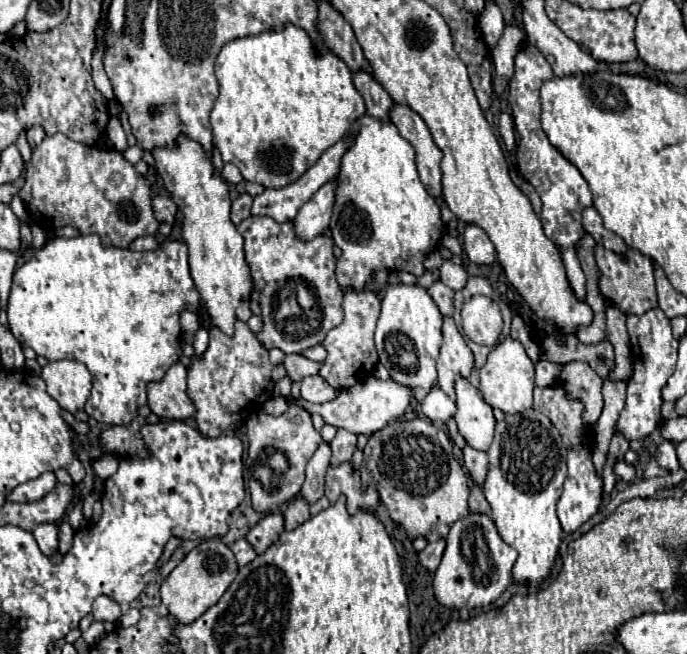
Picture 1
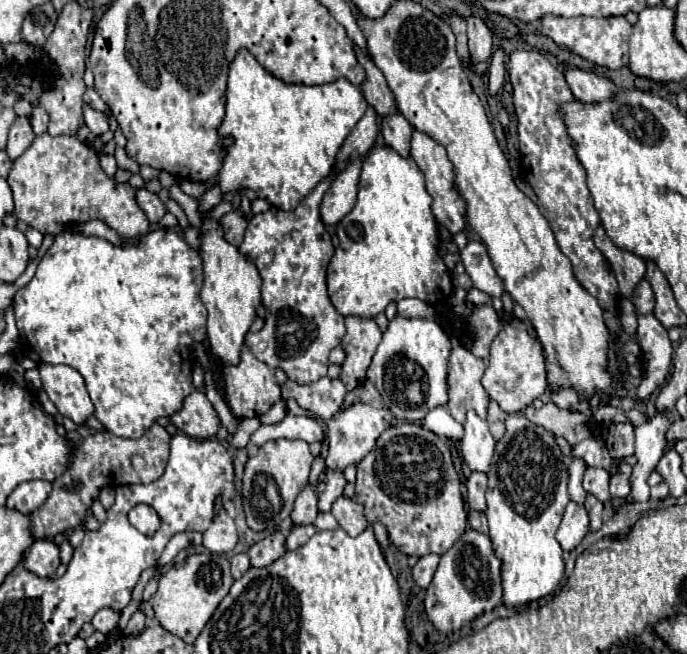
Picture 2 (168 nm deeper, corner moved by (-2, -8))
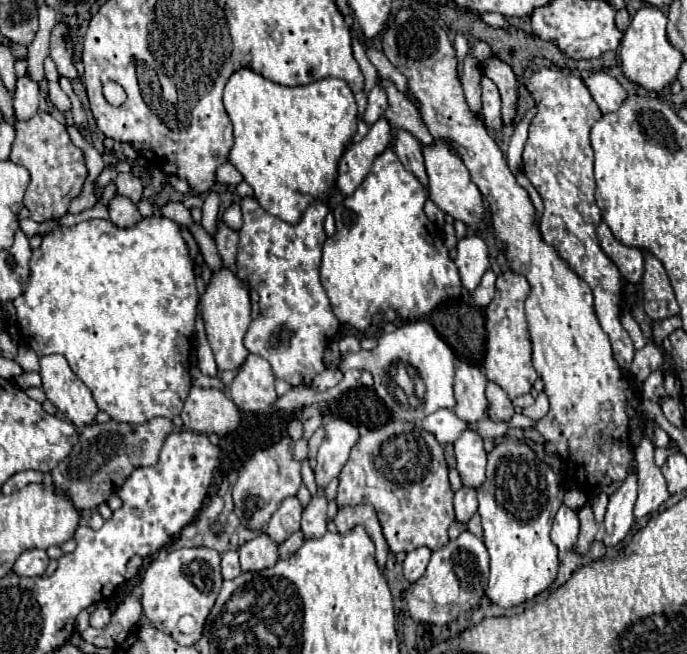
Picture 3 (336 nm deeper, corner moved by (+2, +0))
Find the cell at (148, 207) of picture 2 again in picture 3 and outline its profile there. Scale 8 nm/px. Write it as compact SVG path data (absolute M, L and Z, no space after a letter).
M117 173L117 177L115 177L113 183L115 183L119 195L129 197L133 203L141 201L143 185L141 185L141 179L135 173Z

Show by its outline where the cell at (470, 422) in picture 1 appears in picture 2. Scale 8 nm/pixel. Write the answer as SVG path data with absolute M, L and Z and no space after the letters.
M467 411L463 429L465 429L465 435L459 441L463 459L467 461L471 471L487 473L491 467L491 457L495 449L495 439L487 427L487 421L479 419L475 411Z

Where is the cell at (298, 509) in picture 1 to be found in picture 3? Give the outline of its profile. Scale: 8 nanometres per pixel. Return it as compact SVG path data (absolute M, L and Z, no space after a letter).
M297 531L297 533L293 533L285 543L279 545L279 555L281 555L281 559L287 559L287 555L293 555L301 545L303 545L303 533Z

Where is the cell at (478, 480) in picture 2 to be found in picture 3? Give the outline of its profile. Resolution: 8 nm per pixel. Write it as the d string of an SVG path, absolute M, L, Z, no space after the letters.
M393 421L361 435L339 473L337 507L367 503L375 507L383 535L393 553L409 553L417 547L435 551L449 541L447 529L455 519L467 525L471 515L477 513L477 491L461 487L453 499L443 447L437 439L417 423Z

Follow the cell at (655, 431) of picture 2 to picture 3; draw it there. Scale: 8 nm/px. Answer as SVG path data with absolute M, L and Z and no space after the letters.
M629 473L617 493L611 495L605 511L605 537L601 539L605 547L619 545L633 527L633 505L637 499L637 473Z

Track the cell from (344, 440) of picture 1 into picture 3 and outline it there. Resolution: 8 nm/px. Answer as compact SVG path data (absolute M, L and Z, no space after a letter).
M319 489L319 497L313 497L311 503L305 507L301 531L305 539L313 539L327 533L327 501L323 497L323 489Z

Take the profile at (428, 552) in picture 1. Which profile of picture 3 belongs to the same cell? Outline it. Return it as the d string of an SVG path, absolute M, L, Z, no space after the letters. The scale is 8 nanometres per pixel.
M419 547L411 553L407 553L407 557L403 561L403 575L409 583L415 583L425 573L429 557L431 557L431 551L427 547Z

